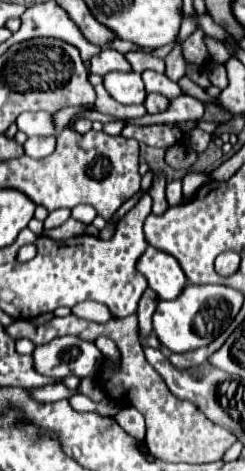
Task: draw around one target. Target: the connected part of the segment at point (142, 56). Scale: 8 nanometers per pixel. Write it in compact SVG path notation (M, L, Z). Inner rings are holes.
M130 51L130 53L126 53L126 59L128 59L128 63L132 65L132 69L136 71L136 73L142 73L142 71L146 71L146 69L154 69L154 71L158 71L158 73L164 73L164 59L160 59L160 57L154 57L154 55L148 55L148 53L136 53L136 51Z

